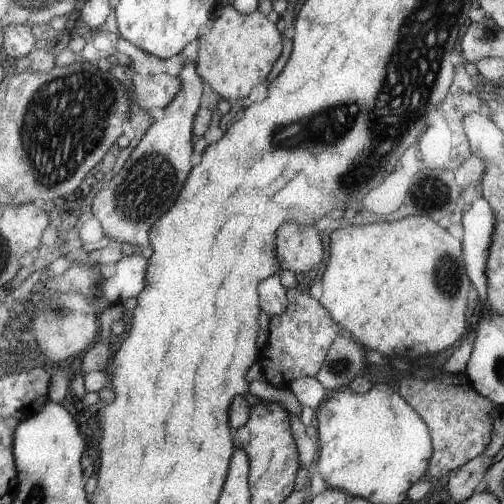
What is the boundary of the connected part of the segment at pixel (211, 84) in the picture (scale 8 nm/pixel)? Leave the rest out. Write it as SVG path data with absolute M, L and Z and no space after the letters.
M230 3L222 8L219 16L211 20L211 24L205 33L202 33L200 42L195 72L201 77L203 84L213 92L216 92L219 98L224 98L227 101L233 98L245 98L249 94L249 88L253 88L255 84L259 84L269 74L273 62L277 60L279 52L281 52L281 38L279 32L275 28L275 24L269 22L269 16L260 13L257 9L249 14L241 14L233 8Z

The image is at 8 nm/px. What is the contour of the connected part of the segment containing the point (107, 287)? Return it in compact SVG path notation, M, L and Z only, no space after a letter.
M136 252L122 256L114 263L114 272L105 279L99 290L103 298L111 304L119 304L126 298L136 298L144 287L148 260Z

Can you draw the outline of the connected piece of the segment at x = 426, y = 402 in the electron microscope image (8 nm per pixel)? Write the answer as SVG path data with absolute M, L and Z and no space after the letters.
M441 372L426 379L417 378L415 375L410 377L412 378L399 381L397 392L408 401L411 407L424 419L425 424L428 425L432 456L428 460L428 466L423 477L427 477L431 481L431 478L447 475L449 471L455 470L485 450L485 447L491 442L491 412L496 408L496 405L482 397L472 387L468 376L465 376L464 372L459 374Z

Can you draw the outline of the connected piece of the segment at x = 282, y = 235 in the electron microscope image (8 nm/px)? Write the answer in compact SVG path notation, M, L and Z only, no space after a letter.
M283 224L277 232L276 256L282 270L305 273L323 258L321 240L313 226Z

